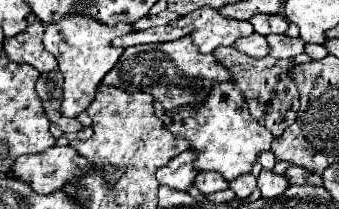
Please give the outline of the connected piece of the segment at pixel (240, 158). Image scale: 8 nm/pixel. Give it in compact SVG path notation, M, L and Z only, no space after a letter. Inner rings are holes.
M216 83L214 91L202 103L202 107L182 107L170 117L174 123L168 125L168 129L178 137L186 137L192 145L192 151L198 153L194 165L198 169L218 171L228 181L250 173L252 165L256 163L256 155L270 149L270 143L274 139L274 135L248 113L244 95L238 91L236 83Z

